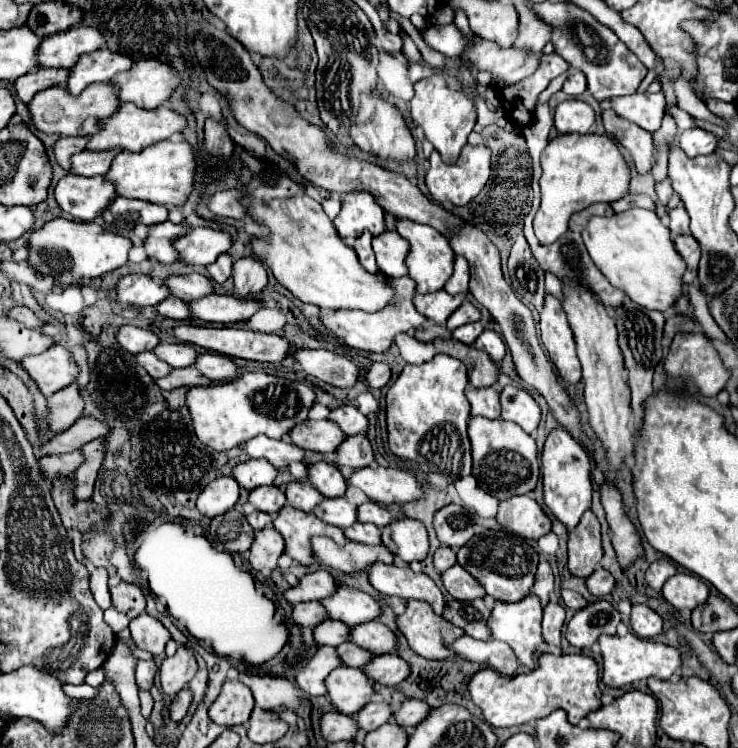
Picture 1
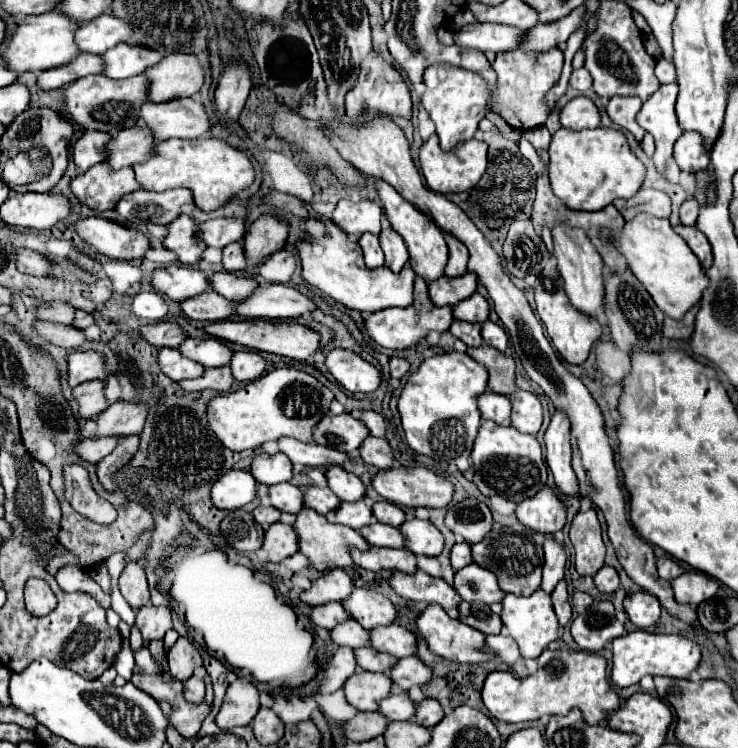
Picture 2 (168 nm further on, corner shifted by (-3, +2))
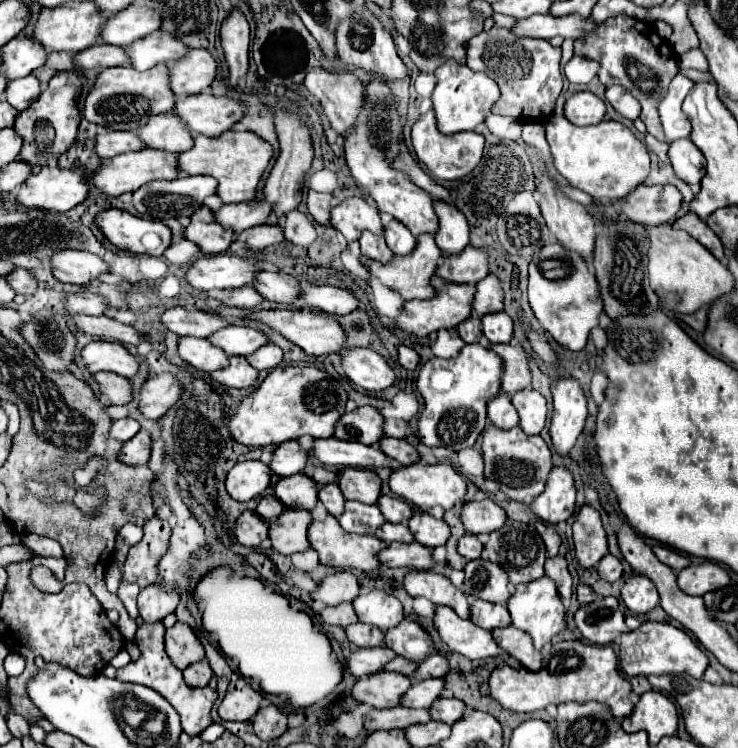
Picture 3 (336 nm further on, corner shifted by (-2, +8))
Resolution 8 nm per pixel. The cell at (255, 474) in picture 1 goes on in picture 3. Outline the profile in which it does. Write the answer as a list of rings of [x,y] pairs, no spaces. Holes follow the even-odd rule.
[[[290,440],[290,442],[284,442],[276,448],[270,468],[278,476],[292,476],[292,474],[298,474],[304,470],[306,460],[308,460],[308,452],[302,450],[298,442]]]

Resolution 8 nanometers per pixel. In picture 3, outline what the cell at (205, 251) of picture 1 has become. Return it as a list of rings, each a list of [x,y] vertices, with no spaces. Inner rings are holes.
[[[250,200],[250,202],[238,202],[238,204],[224,204],[218,212],[216,212],[216,220],[226,226],[232,228],[234,232],[242,232],[246,228],[254,228],[260,224],[266,224],[272,210],[270,210],[270,202],[264,200]]]

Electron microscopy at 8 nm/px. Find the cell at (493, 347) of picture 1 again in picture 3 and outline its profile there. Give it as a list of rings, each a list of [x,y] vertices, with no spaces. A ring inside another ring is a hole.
[[[494,312],[482,316],[482,330],[490,344],[510,342],[512,338],[512,318],[506,312]]]

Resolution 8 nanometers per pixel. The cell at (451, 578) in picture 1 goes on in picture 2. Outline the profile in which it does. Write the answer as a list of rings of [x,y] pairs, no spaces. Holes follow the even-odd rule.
[[[469,564],[455,572],[455,590],[465,602],[479,600],[485,604],[493,604],[501,602],[505,596],[505,592],[501,592],[501,588],[497,586],[495,574],[477,564]]]

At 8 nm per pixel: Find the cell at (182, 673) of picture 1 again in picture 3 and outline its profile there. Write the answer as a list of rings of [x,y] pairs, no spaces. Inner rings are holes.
[[[176,622],[172,628],[166,630],[166,652],[172,658],[174,666],[178,666],[180,670],[206,658],[204,646],[200,644],[198,636],[184,622]]]

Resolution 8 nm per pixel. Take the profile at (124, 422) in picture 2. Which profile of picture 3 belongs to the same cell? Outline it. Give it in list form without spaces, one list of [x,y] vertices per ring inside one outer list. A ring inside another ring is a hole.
[[[164,372],[146,380],[140,392],[140,410],[146,418],[162,418],[182,396],[182,382],[176,374]]]

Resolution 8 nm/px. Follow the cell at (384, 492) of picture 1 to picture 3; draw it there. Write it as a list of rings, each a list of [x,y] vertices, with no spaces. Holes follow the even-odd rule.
[[[416,462],[410,466],[402,466],[392,472],[390,476],[390,490],[404,498],[406,502],[418,506],[420,510],[428,512],[434,506],[442,506],[444,510],[450,510],[458,500],[466,494],[466,480],[456,472],[450,464],[424,464]]]

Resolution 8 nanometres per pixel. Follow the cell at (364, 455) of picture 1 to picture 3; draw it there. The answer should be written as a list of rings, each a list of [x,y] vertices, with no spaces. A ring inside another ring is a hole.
[[[382,438],[380,440],[380,448],[384,450],[384,454],[394,458],[400,466],[408,466],[408,464],[414,464],[414,462],[420,460],[420,454],[416,452],[416,448],[412,444],[408,444],[406,440]]]

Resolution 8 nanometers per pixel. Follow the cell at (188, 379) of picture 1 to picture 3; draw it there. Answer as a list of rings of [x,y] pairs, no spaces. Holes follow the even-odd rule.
[[[232,356],[226,370],[216,370],[210,376],[230,388],[250,388],[258,380],[258,370],[244,356]]]

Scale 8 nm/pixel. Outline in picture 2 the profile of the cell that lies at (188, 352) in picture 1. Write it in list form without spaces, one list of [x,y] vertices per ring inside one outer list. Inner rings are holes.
[[[187,338],[185,342],[181,342],[181,346],[177,350],[183,352],[185,358],[195,360],[205,368],[223,366],[231,358],[231,350],[227,348],[227,344],[217,338],[205,338],[205,340]]]

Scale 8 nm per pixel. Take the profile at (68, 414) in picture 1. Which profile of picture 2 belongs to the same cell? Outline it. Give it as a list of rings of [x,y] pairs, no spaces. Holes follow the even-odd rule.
[[[89,380],[73,388],[73,398],[77,400],[79,406],[79,416],[81,418],[91,418],[103,412],[107,408],[107,400],[103,396],[103,382],[101,380]]]

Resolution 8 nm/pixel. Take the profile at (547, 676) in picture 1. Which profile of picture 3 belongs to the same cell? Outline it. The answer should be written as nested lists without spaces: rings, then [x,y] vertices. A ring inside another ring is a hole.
[[[564,640],[558,642],[558,648],[552,648],[550,656],[544,660],[542,670],[538,672],[530,672],[526,668],[514,670],[510,666],[494,670],[490,676],[490,694],[496,702],[514,712],[536,712],[548,704],[596,700],[608,704],[614,716],[626,718],[634,710],[634,704],[628,700],[632,686],[618,672],[618,668],[618,656],[612,646],[594,646],[580,640]]]

